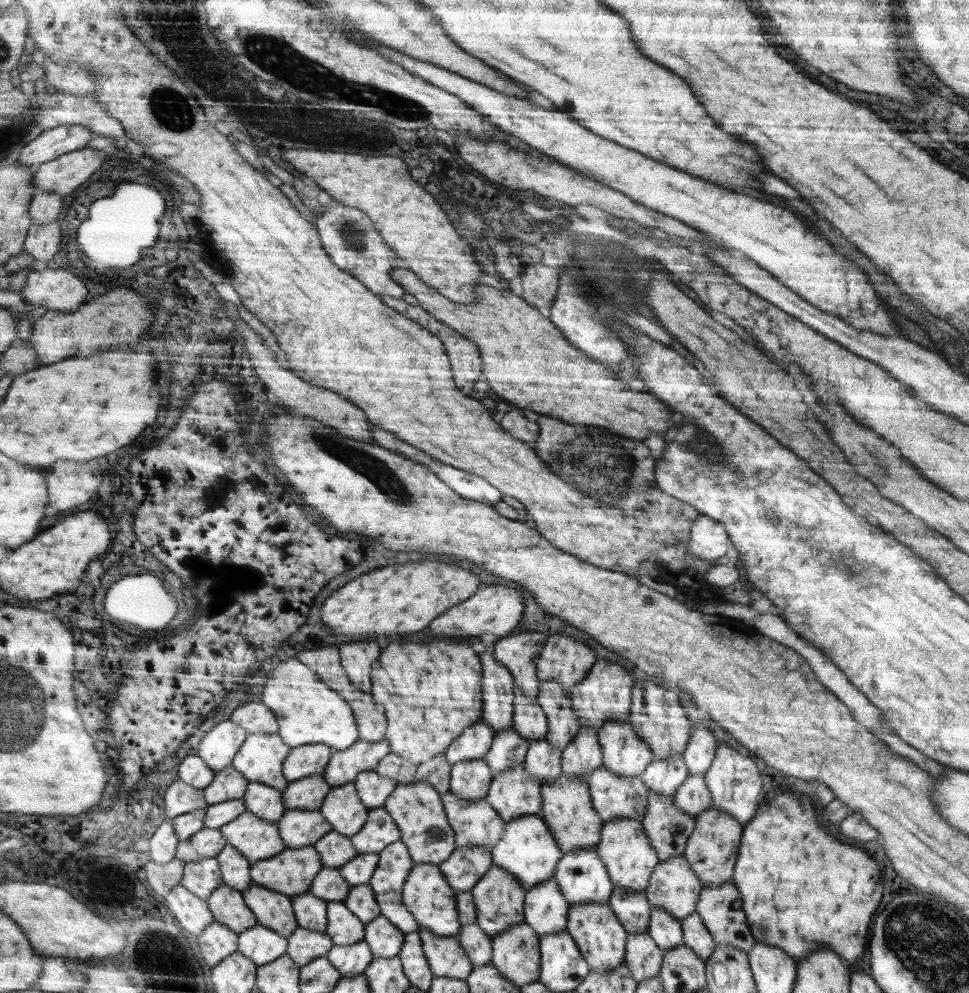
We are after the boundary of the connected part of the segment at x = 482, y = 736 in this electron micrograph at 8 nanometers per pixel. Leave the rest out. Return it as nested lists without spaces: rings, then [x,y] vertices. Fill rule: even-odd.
[[[481,719],[476,725],[464,728],[458,735],[457,740],[446,750],[450,754],[445,752],[446,761],[453,767],[458,762],[484,759],[493,744],[494,736],[494,730]]]

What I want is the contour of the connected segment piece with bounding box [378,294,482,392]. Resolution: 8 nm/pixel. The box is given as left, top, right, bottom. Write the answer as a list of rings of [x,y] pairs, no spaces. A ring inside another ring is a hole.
[[[378,294],[378,296],[386,306],[393,307],[398,314],[414,320],[429,330],[429,334],[442,338],[442,342],[446,342],[446,350],[450,350],[450,362],[454,362],[454,378],[458,378],[458,386],[462,386],[462,390],[470,392],[470,388],[482,376],[480,354],[476,352],[476,346],[470,340],[460,338],[458,332],[454,332],[450,326],[444,326],[442,321],[430,316],[429,311],[424,310],[420,305],[412,306],[404,299],[392,298],[384,294]]]

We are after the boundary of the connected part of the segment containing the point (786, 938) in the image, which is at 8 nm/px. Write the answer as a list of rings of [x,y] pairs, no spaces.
[[[774,794],[768,804],[757,810],[758,818],[745,828],[738,848],[733,872],[733,882],[742,898],[742,910],[753,938],[784,950],[794,963],[806,961],[820,948],[834,950],[843,962],[857,969],[868,942],[868,930],[876,908],[882,898],[882,870],[876,860],[866,856],[864,850],[836,842],[826,830],[818,826],[818,814],[812,804],[802,804],[804,796]]]

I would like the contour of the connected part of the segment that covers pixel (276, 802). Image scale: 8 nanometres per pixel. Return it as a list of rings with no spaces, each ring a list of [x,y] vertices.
[[[262,782],[248,783],[243,798],[246,810],[256,814],[264,821],[278,822],[285,812],[282,792]]]

